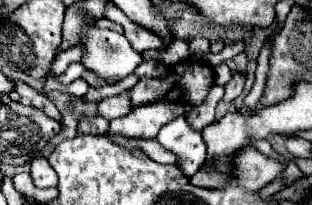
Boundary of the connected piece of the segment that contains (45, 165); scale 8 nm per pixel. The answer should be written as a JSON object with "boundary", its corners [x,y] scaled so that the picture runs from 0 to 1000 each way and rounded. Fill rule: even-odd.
{"boundary":[[[115,761],[103,780],[96,849],[103,849],[109,907],[122,907],[122,917],[167,917],[167,898],[186,888],[186,859],[179,859],[173,820],[160,810],[154,771],[141,771],[141,761]]]}

